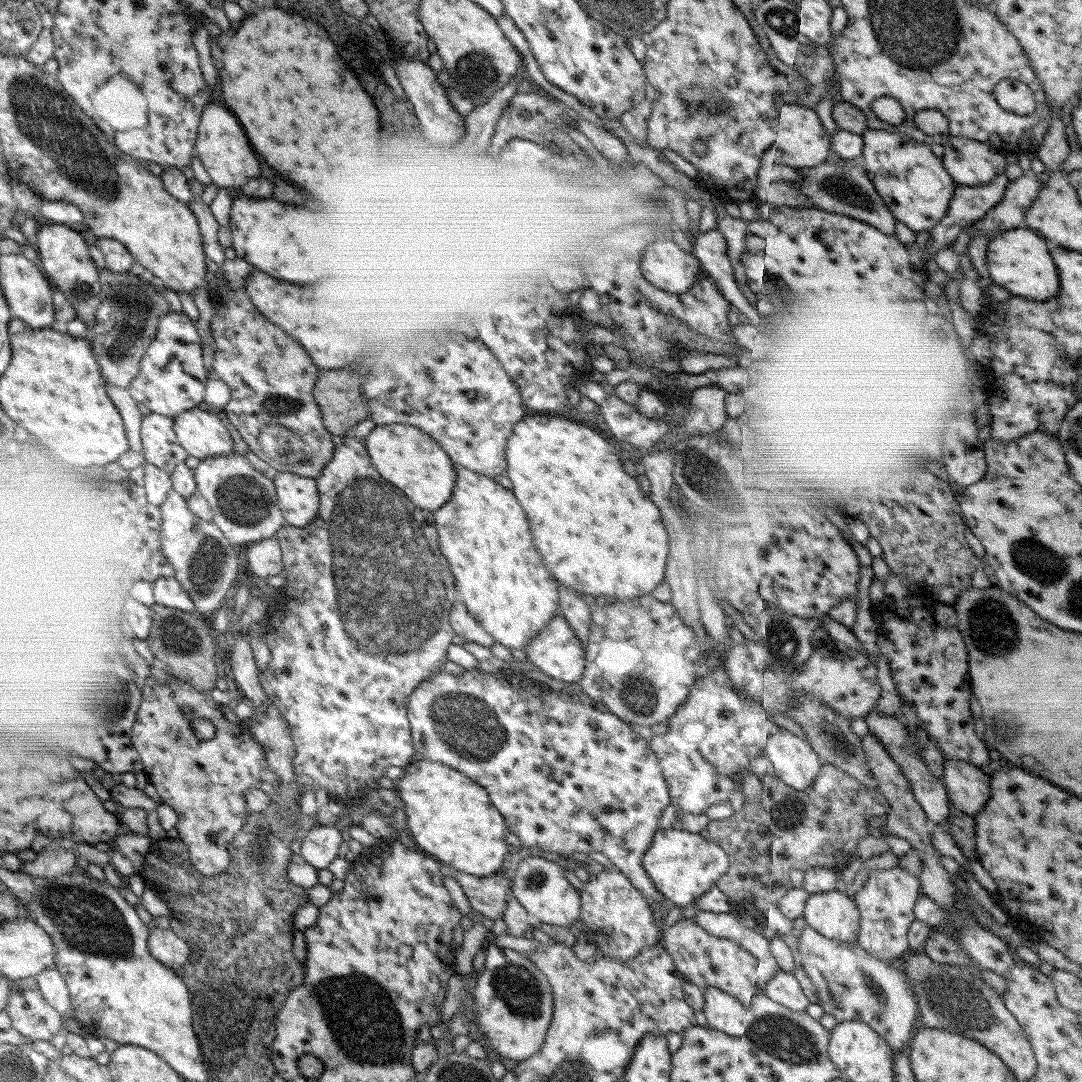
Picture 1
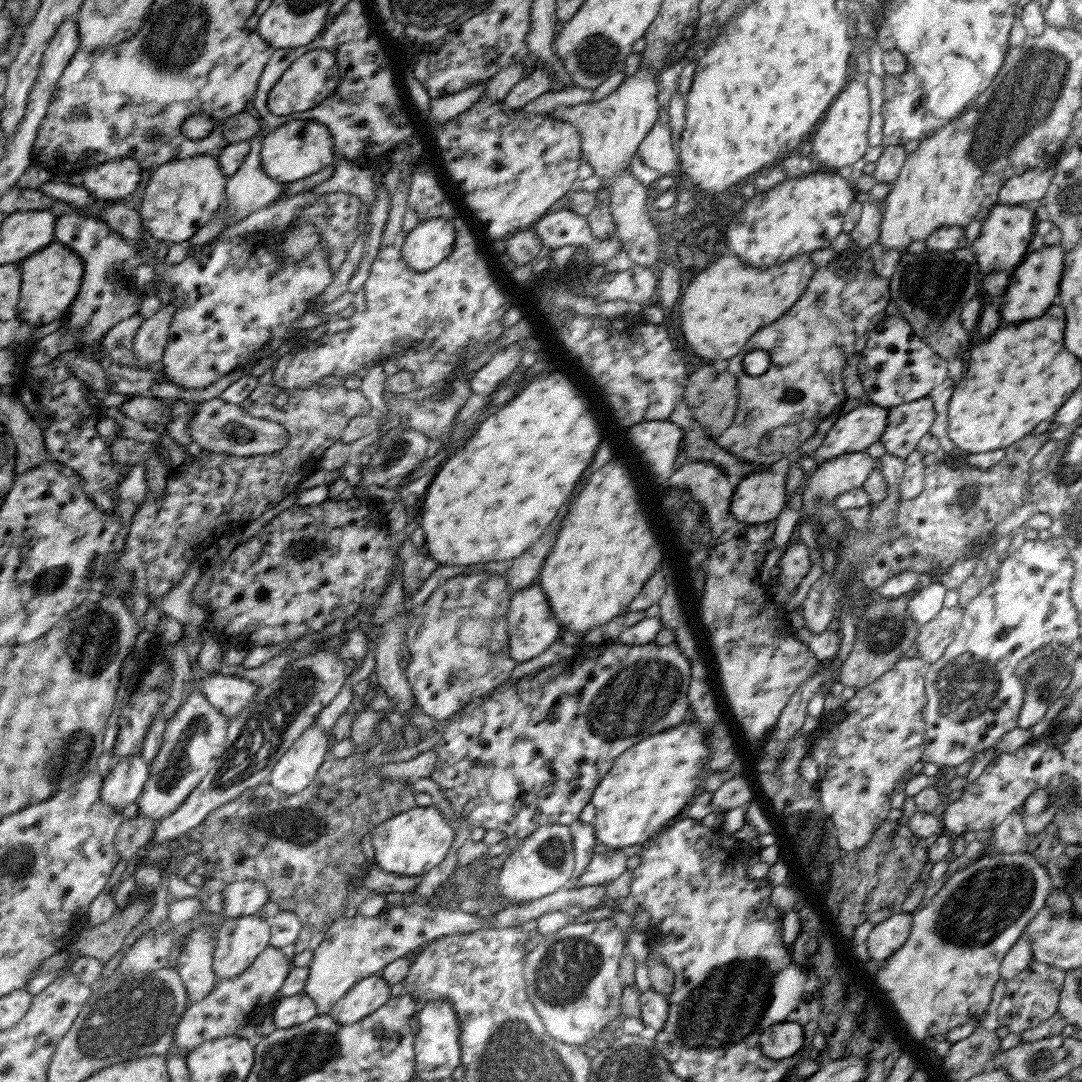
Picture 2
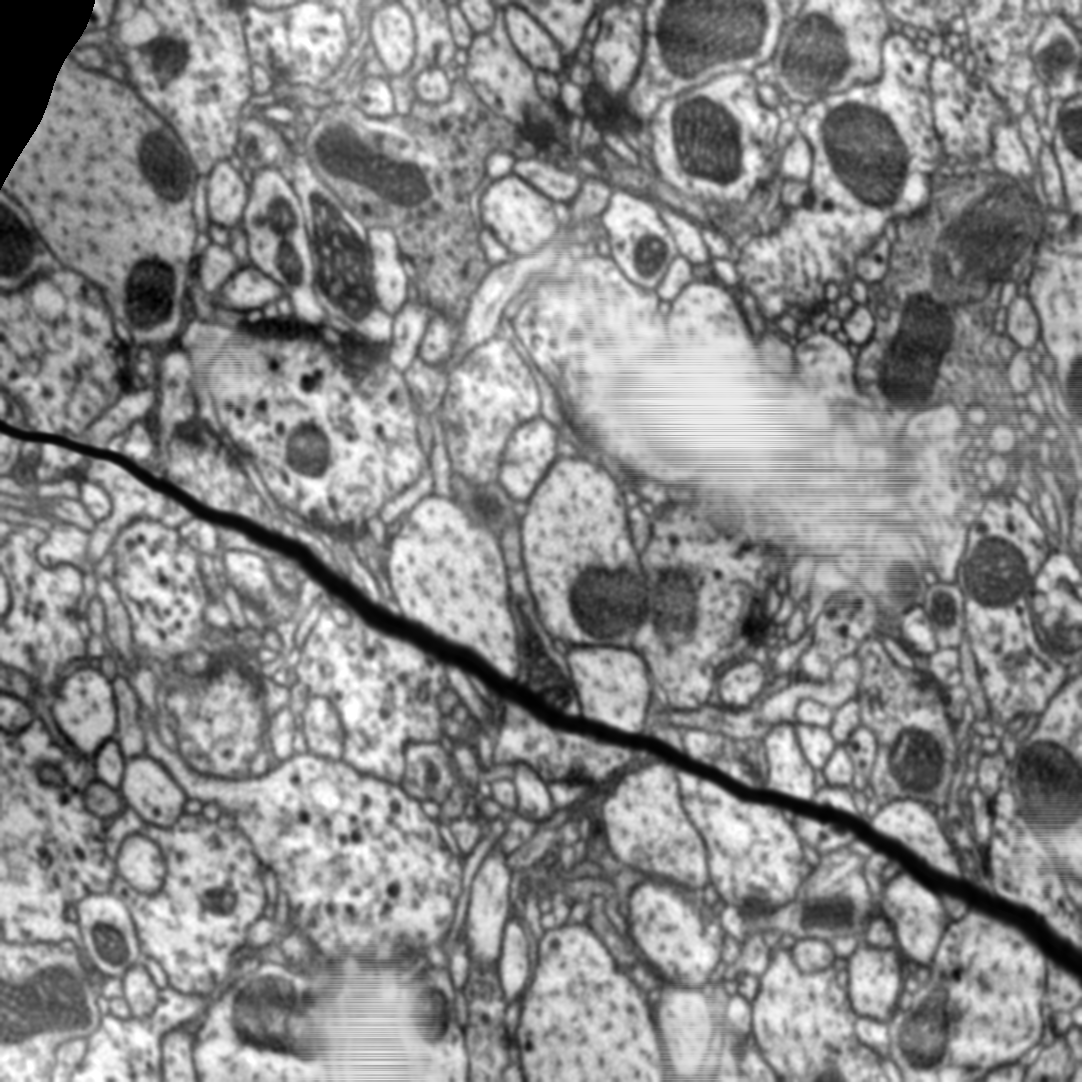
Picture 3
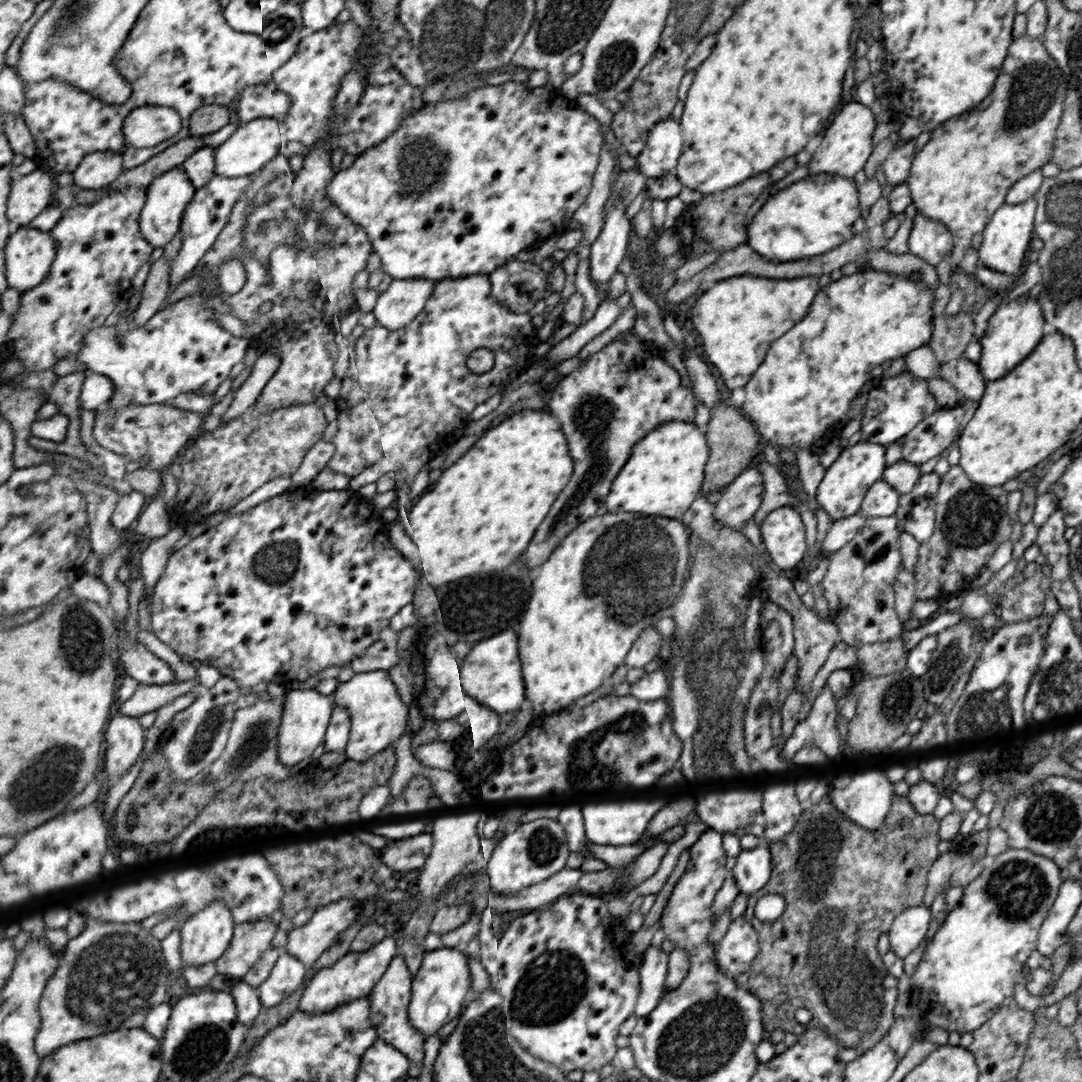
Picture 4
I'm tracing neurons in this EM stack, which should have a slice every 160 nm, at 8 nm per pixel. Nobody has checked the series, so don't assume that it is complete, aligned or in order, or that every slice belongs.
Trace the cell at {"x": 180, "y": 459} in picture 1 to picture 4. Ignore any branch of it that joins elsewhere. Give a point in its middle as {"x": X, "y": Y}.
{"x": 934, "y": 434}

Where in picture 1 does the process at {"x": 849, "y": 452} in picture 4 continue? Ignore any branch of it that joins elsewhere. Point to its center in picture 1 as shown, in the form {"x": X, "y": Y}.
{"x": 201, "y": 435}

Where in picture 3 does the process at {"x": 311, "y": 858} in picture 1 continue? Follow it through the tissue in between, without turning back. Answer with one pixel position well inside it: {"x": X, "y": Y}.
{"x": 823, "y": 374}

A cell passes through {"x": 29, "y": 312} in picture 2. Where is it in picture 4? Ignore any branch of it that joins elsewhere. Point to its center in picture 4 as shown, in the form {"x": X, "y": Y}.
{"x": 28, "y": 255}

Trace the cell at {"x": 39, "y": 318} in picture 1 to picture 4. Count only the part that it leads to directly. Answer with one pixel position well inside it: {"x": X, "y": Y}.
{"x": 1013, "y": 329}

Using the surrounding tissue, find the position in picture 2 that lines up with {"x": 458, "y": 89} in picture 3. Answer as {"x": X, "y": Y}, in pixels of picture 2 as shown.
{"x": 308, "y": 934}

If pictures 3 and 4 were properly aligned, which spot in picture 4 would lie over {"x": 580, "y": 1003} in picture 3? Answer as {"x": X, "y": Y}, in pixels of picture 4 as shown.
{"x": 745, "y": 132}

